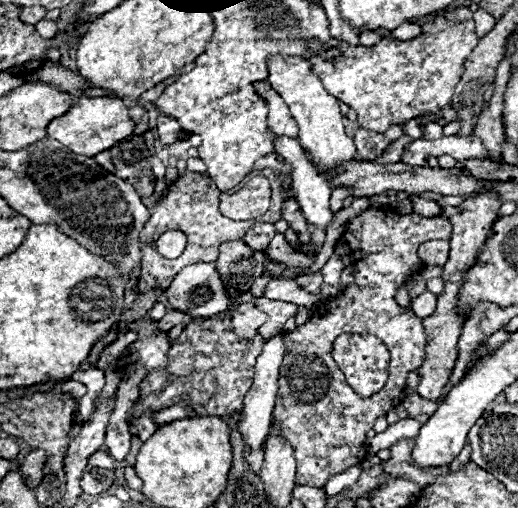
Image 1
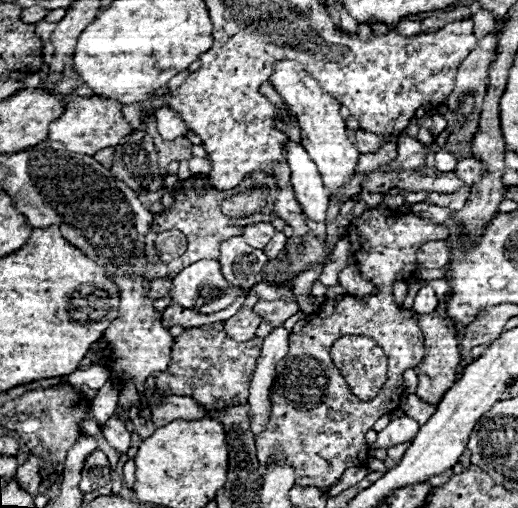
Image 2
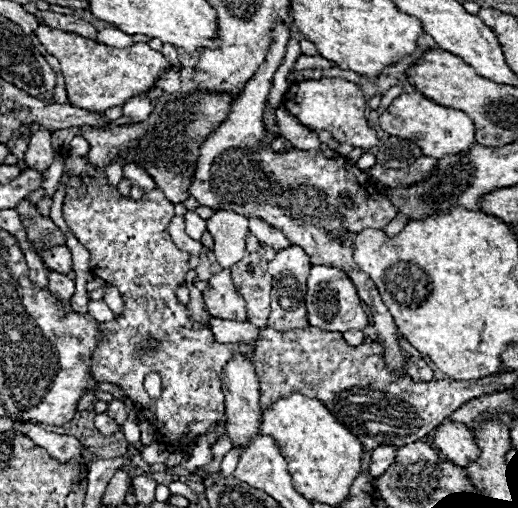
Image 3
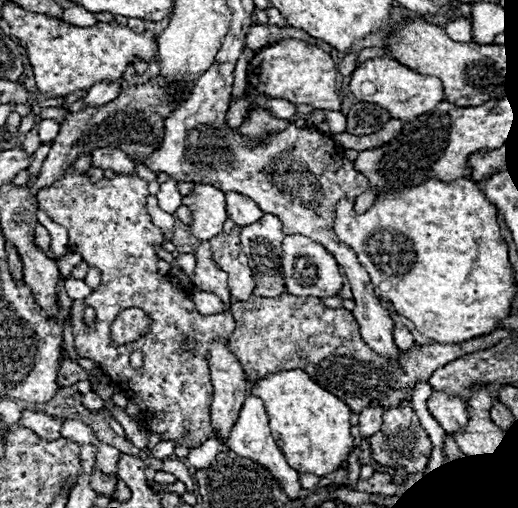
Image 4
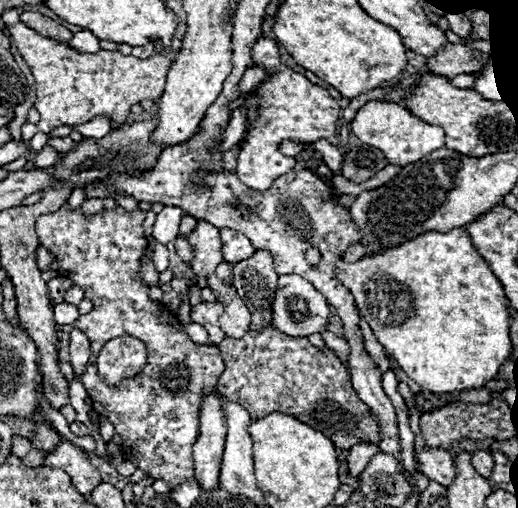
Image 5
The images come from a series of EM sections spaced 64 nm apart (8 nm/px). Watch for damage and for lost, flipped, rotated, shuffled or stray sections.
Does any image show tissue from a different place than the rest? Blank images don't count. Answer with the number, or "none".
none

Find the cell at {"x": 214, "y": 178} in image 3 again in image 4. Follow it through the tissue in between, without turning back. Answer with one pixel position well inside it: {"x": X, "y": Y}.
{"x": 298, "y": 175}

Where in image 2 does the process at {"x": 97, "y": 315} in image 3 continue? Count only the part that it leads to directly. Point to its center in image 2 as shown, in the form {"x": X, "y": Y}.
{"x": 426, "y": 302}

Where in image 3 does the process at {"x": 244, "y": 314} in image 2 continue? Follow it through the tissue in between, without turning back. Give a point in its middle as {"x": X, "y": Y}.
{"x": 250, "y": 276}

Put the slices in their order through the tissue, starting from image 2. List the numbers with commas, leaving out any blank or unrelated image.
2, 1, 5, 4, 3

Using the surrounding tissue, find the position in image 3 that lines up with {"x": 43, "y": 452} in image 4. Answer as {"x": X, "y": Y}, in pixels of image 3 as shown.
{"x": 56, "y": 471}

